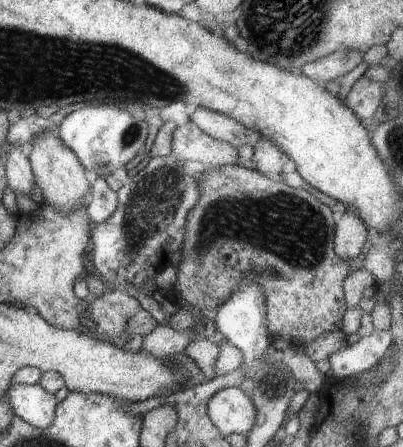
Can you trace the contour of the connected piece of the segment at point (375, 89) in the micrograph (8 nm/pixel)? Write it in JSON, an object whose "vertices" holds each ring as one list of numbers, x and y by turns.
{"vertices":[[361,76,353,83,343,102,359,119,372,120,383,95,384,86,379,81]]}

